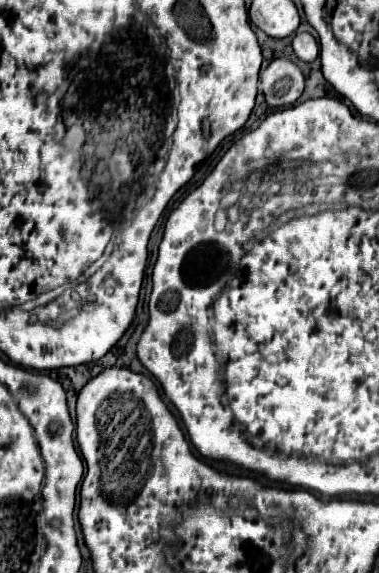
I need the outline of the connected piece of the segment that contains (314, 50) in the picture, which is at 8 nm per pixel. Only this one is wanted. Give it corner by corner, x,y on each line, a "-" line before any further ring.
301,32
301,34
295,34
293,36
293,52
297,54
299,60
303,62
313,62
319,54
319,46
317,46
317,40
307,34
307,32

